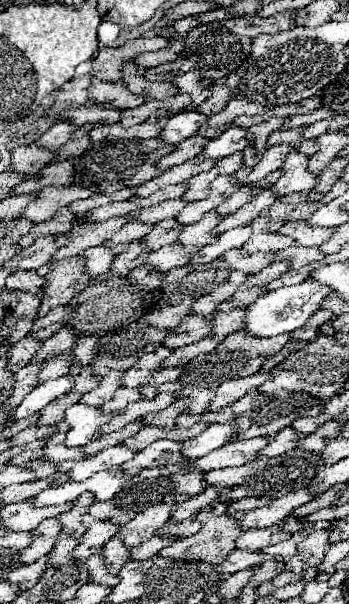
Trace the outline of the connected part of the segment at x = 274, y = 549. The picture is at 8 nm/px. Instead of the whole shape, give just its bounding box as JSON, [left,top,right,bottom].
[260,532,306,558]

